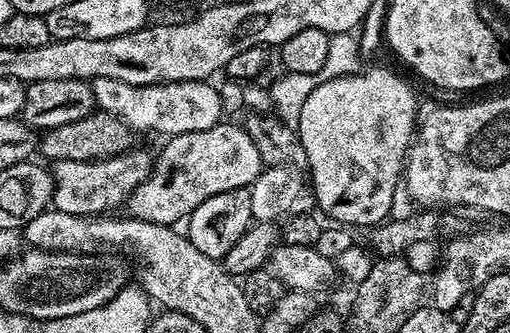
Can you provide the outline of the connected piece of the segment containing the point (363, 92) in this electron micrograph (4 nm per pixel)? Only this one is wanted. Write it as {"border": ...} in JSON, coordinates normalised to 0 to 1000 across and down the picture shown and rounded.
{"border":[[[731,198],[725,210],[724,201],[710,207],[704,222],[627,246],[618,276],[594,300],[594,336],[586,336],[586,372],[578,384],[606,471],[604,508],[614,511],[614,583],[631,631],[627,640],[684,685],[731,685],[755,667],[765,652],[769,595],[790,535],[790,495],[820,366],[818,294],[808,264],[771,210]]]}

